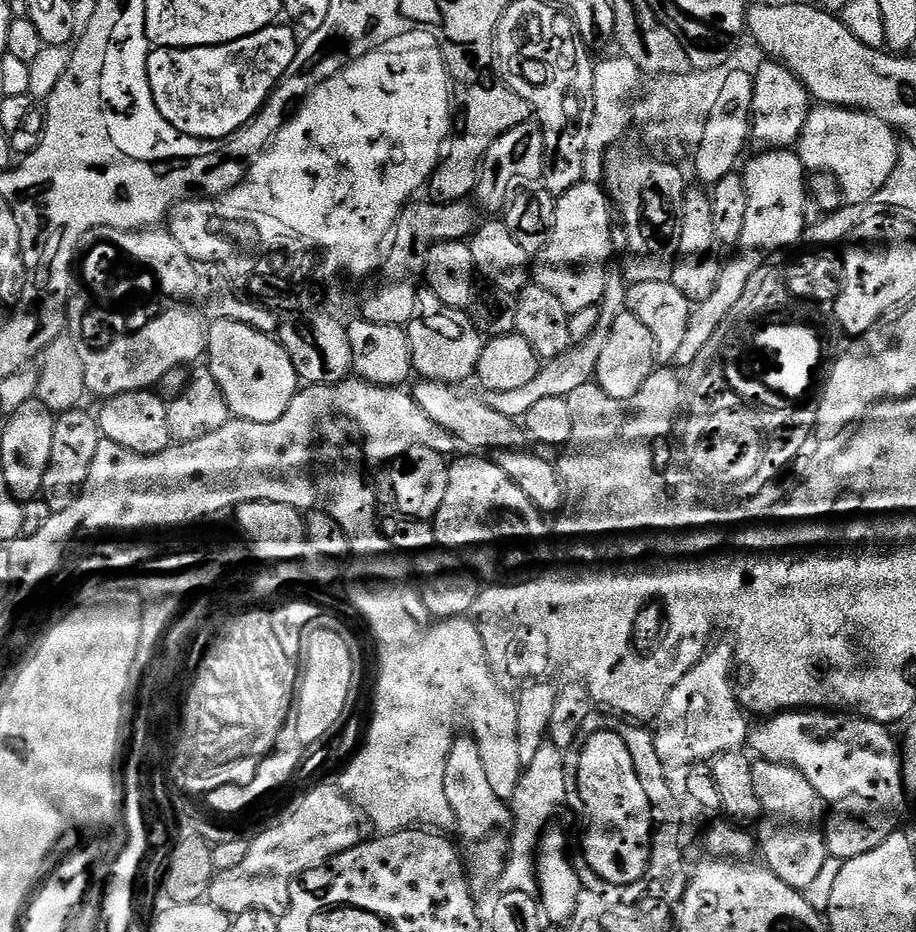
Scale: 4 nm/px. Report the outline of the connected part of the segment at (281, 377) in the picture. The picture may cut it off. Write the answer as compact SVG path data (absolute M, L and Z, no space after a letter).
M212 320L207 325L207 371L218 382L235 419L250 422L278 422L298 391L294 362L286 354L283 343L267 332L259 332L242 322Z

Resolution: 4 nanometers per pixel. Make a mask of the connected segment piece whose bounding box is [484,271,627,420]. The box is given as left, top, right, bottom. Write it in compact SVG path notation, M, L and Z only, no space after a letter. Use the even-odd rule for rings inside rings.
M612 271L606 274L606 278L606 290L603 291L603 298L598 305L600 309L599 326L596 327L595 331L588 335L586 339L572 345L562 355L545 361L541 365L538 374L534 376L533 381L526 382L521 389L487 391L484 399L492 410L496 410L496 412L500 412L506 417L520 420L523 419L524 415L529 412L535 403L542 402L544 398L567 398L570 393L573 393L578 387L588 384L595 377L599 355L602 354L603 344L607 341L609 328L614 324L614 319L618 318L618 314L626 310L626 280L623 280L620 273Z

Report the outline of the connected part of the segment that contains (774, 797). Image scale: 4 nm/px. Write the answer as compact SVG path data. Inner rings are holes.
M757 759L752 769L760 810L764 815L758 824L759 855L764 855L761 856L763 863L778 878L782 878L786 886L805 890L829 858L828 842L822 831L826 820L826 805L816 785L788 764Z

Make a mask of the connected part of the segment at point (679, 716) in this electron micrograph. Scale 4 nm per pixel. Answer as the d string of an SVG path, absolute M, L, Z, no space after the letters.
M724 660L708 664L704 672L700 672L700 668L694 665L682 678L680 687L670 690L670 698L666 698L664 708L654 721L657 761L668 770L673 770L672 768L687 770L694 764L710 762L723 752L739 752L747 745L750 735L750 723L748 724L747 719L749 720L749 717L736 701L734 676L724 676Z

